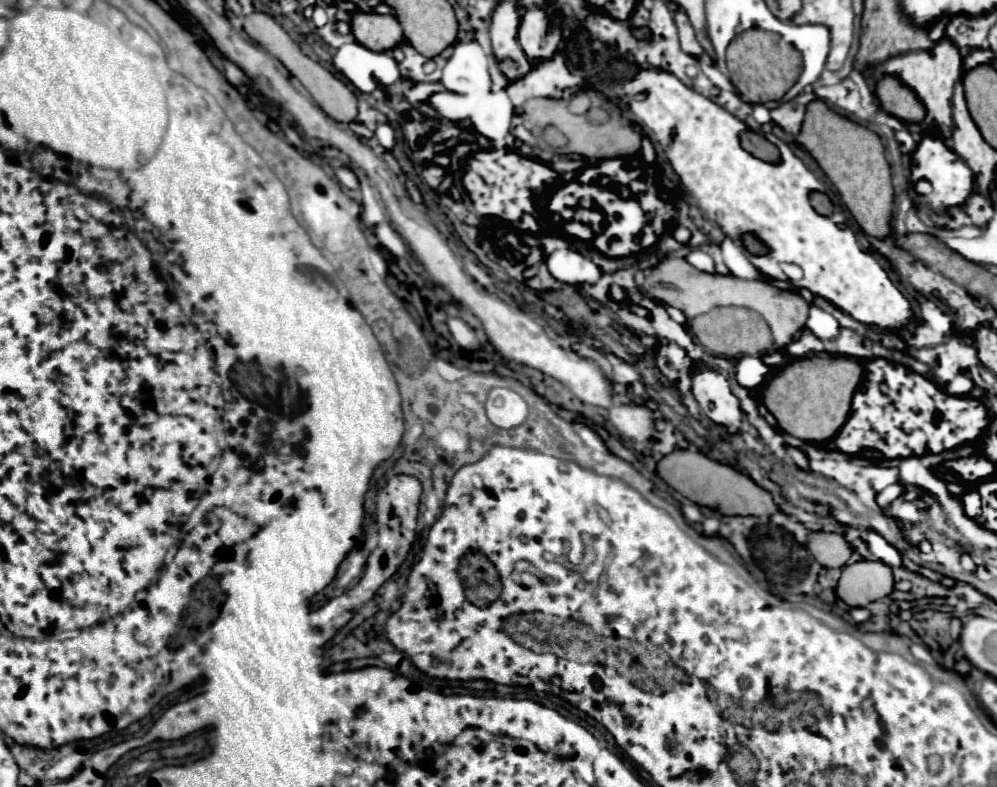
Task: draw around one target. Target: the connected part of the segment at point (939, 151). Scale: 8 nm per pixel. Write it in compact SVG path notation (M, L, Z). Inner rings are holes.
M925 136L925 138L919 142L919 146L917 146L915 154L913 154L913 162L917 162L917 164L911 168L911 180L913 180L913 182L927 180L927 182L933 186L931 194L925 196L925 198L927 198L927 204L929 204L929 208L931 208L933 212L941 214L941 212L945 212L945 210L949 210L949 208L953 208L953 206L961 206L961 204L969 198L969 194L973 192L975 180L973 180L971 170L969 170L967 164L965 164L955 152L951 152L939 138L929 138L929 136Z

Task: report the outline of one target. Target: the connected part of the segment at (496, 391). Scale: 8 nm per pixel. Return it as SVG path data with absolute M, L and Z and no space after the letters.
M493 388L485 402L485 410L491 424L503 430L521 426L529 412L525 400L509 388Z

